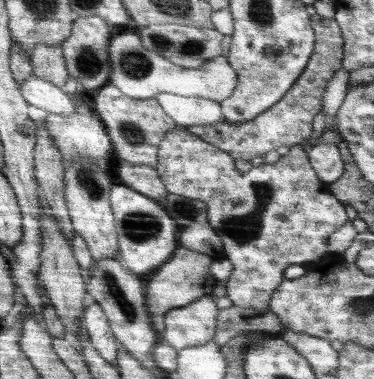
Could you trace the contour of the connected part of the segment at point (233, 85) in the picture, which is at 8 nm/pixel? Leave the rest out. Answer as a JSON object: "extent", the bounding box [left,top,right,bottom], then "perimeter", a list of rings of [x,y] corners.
{"extent":[110,31,239,103],"perimeter":[[[122,31],[114,37],[110,44],[110,57],[113,62],[110,83],[121,89],[128,97],[138,100],[149,100],[158,93],[172,93],[186,97],[203,97],[220,103],[233,95],[239,83],[238,73],[226,57],[215,57],[201,67],[174,65],[161,55],[148,51],[142,45],[138,31]]]}

